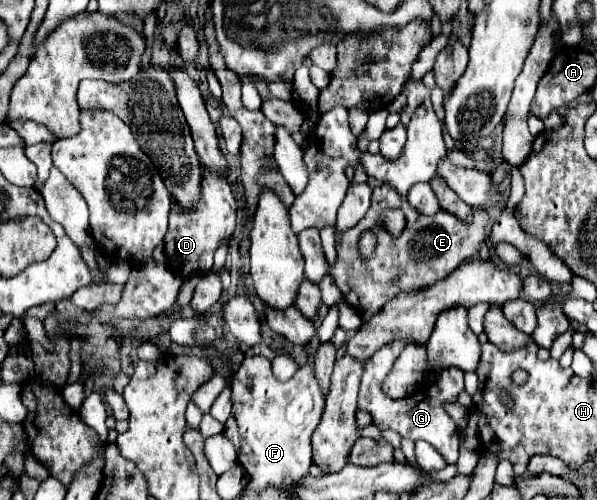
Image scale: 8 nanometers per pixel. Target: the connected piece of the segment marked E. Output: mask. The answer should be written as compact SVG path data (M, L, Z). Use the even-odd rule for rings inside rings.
M378 186L372 192L372 206L358 226L336 234L336 262L330 268L330 276L344 294L344 300L358 310L362 322L368 322L398 294L424 290L452 274L464 260L474 258L486 238L488 224L490 216L484 210L474 210L474 220L470 224L462 220L458 222L456 216L444 210L440 210L436 216L418 214L406 202L406 198L398 198L396 190L390 190L390 186ZM388 208L400 208L406 216L406 228L398 238L390 236L378 226L378 216ZM364 230L372 230L376 234L376 250L368 258L364 258L358 250Z

